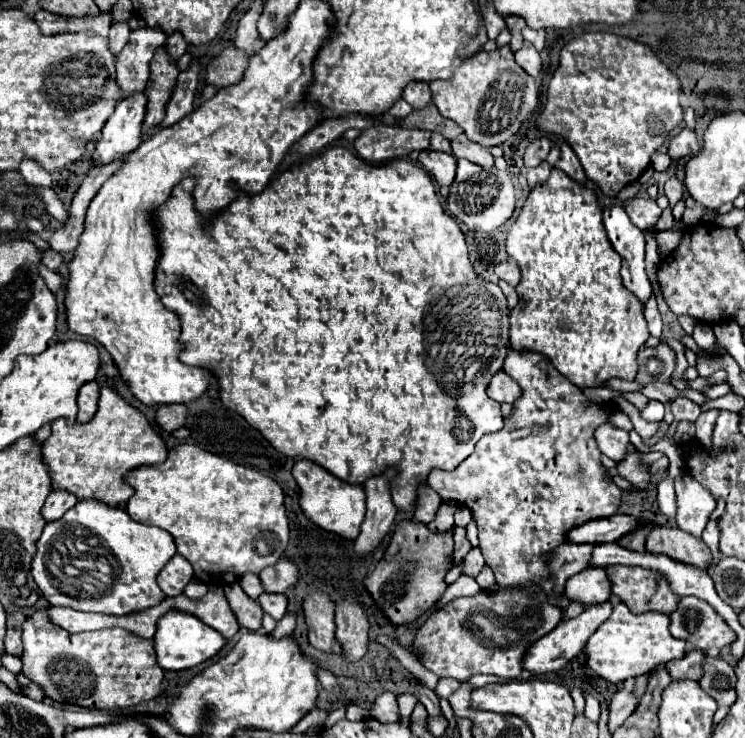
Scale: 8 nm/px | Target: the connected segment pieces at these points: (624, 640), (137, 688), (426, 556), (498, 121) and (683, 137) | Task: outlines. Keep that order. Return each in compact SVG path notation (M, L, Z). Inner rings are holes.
M615 602L613 614L591 634L585 646L587 666L607 682L625 682L639 674L647 674L669 660L681 658L687 652L687 644L677 640L669 632L669 616L661 612L633 614L623 602Z
M47 608L35 610L23 622L23 674L39 684L45 690L45 696L57 704L75 704L85 708L125 708L135 706L139 702L151 700L157 696L163 680L163 668L157 664L153 654L153 640L145 640L133 632L119 630L119 628L105 628L95 632L79 632L71 634L61 626L55 626L47 614Z
M401 520L385 548L383 560L365 578L365 586L387 618L401 626L419 618L445 592L445 574L453 566L453 530L433 532L427 524Z
M509 44L491 52L483 50L473 56L473 60L465 62L449 80L433 80L429 86L441 116L457 122L473 142L481 142L489 148L499 146L517 134L539 102L535 80L515 62Z
M685 124L681 126L681 132L671 138L669 142L669 156L673 160L679 160L679 158L687 158L687 156L693 156L699 152L699 140L695 136L695 132L691 128L687 128Z

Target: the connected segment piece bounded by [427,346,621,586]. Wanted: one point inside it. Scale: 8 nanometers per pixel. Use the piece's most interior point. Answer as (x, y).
(547, 443)

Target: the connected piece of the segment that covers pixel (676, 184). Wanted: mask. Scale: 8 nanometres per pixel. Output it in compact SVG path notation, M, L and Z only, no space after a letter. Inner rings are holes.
M677 176L665 182L665 196L669 198L669 208L675 208L675 204L683 198L683 192L685 192L685 186Z

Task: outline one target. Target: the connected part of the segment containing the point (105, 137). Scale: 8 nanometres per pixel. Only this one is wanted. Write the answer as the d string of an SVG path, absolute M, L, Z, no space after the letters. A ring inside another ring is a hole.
M135 92L117 104L115 112L101 130L101 140L97 142L97 150L93 154L97 166L113 162L123 154L133 152L141 144L139 136L143 130L145 112L147 112L145 92Z

